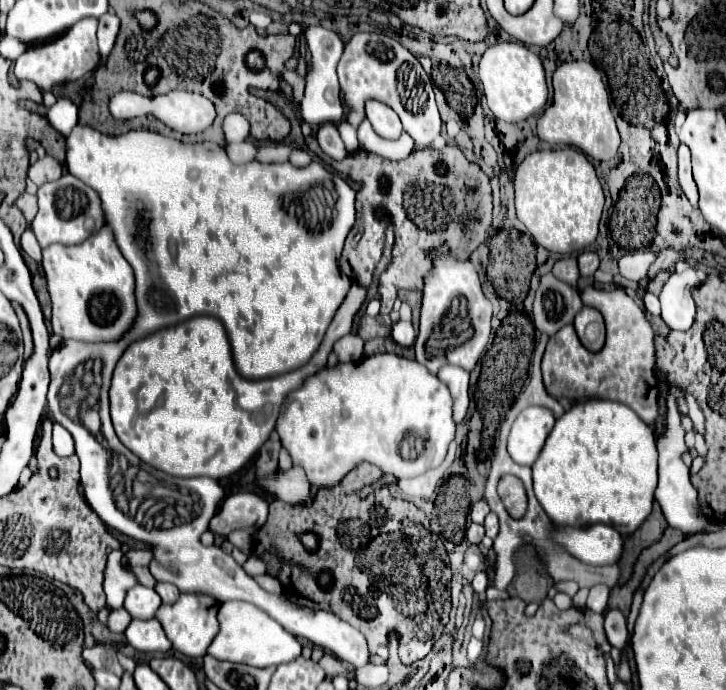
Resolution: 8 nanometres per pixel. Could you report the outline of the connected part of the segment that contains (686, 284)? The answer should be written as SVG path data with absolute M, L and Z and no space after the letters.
M685 269L683 273L671 273L665 281L659 301L661 301L661 317L669 325L669 329L687 331L697 315L697 305L693 299L693 289L701 287L701 281L695 269Z

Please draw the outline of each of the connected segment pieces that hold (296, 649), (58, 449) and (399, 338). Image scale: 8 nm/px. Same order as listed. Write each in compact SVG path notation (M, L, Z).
M229 601L221 603L219 609L219 633L209 645L207 653L219 661L229 661L229 663L245 663L251 667L271 667L271 665L281 665L281 663L291 663L301 657L301 643L293 633L277 625L265 611L257 609L255 605L241 603L241 601Z
M59 423L53 424L52 430L53 451L57 457L71 457L75 455L75 443L67 429L63 429Z
M399 321L393 325L393 333L391 333L393 341L399 343L401 347L413 347L415 343L415 329L411 323L405 323L405 321Z

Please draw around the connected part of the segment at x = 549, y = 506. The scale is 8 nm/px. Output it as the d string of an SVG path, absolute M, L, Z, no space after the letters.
M605 399L577 403L557 419L539 459L533 463L533 487L541 507L557 525L587 527L593 523L609 523L621 535L633 535L653 507L653 493L657 487L655 435L651 427L623 403Z

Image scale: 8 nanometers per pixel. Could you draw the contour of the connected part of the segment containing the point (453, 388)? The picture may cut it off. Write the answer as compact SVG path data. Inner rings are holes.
M445 365L437 373L437 377L449 387L451 397L453 397L453 419L455 423L461 423L467 415L469 409L469 371L455 367L455 365Z

